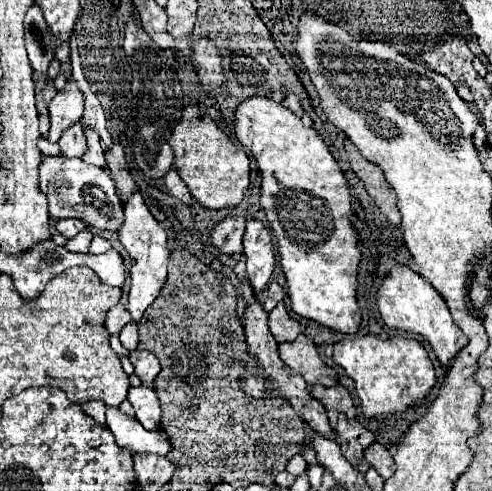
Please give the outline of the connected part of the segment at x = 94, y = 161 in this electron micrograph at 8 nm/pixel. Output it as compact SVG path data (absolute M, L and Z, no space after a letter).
M85 127L85 135L87 135L87 151L85 155L81 157L85 163L91 163L91 165L97 165L97 167L105 167L105 151L101 147L101 141L99 141L99 135Z

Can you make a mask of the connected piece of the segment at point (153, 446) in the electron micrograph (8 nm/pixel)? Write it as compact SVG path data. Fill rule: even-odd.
M107 407L107 427L117 439L119 447L127 447L133 453L157 453L167 455L171 451L169 437L163 431L147 431L135 419L125 415L117 407Z

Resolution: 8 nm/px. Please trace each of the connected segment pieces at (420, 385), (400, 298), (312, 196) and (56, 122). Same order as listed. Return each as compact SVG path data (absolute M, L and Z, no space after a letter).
M375 335L349 337L335 343L333 361L355 381L363 415L369 419L387 413L403 413L421 405L435 385L435 369L427 351L411 337L389 337L387 341L381 341Z
M395 267L377 293L377 307L385 321L385 325L393 329L401 329L407 333L421 335L425 341L429 341L431 349L435 351L439 363L443 369L451 367L451 361L457 357L461 347L469 343L465 333L455 325L453 317L449 315L449 309L443 301L443 297L431 287L429 281L425 281L419 273L411 271L409 267Z
M245 99L235 111L235 119L237 139L253 153L263 175L261 207L277 237L291 309L333 331L357 333L361 325L357 273L363 253L349 221L353 211L343 171L319 133L303 127L295 113L273 99Z
M69 77L67 85L57 91L53 101L49 103L49 117L51 117L51 131L49 131L49 141L57 143L61 133L69 129L73 123L81 121L83 115L83 91L77 87L75 79Z

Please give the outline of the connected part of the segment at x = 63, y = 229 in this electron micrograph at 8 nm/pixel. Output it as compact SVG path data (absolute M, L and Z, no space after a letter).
M61 219L61 221L57 221L57 231L67 239L75 237L83 229L85 229L85 223L81 219Z

